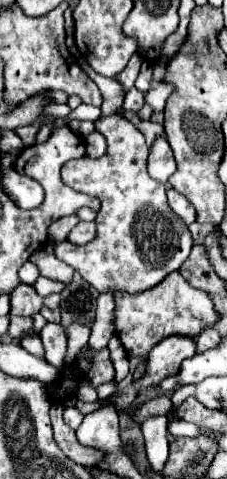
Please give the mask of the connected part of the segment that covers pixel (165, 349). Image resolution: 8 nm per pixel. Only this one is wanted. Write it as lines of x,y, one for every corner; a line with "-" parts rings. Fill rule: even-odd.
171,335
171,337
165,337
149,353
149,365
147,365
145,375
141,379
133,381
115,399
115,407
117,409
129,409
131,407
131,401
133,401
133,397
135,397
135,393
139,389
149,389
151,385
157,385
157,381
161,381
169,373
177,373
181,361
187,359
187,357
193,357
195,351
197,351
197,343
195,343
193,337
187,337
187,335

